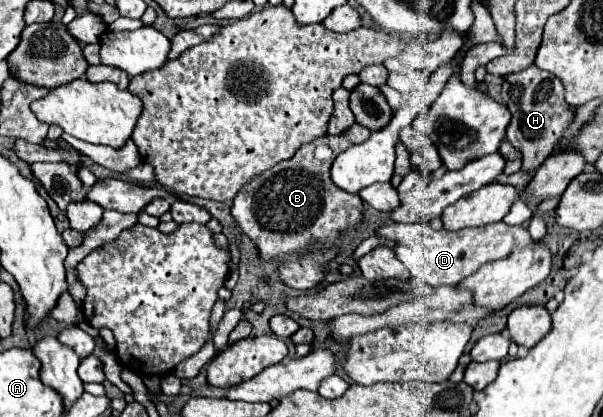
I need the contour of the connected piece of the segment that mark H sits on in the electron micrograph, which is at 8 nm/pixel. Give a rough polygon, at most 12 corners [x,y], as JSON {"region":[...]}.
{"region":[[530,65],[504,79],[506,139],[534,173],[574,121],[562,81]]}

